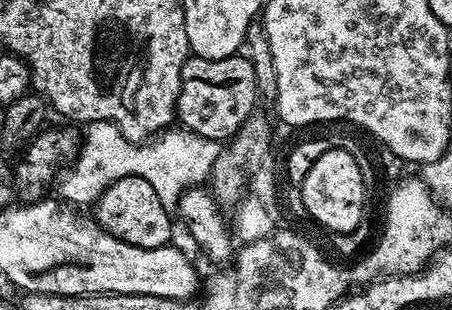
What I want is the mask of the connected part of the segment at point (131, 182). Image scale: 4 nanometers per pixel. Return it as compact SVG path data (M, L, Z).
M126 176L109 185L93 205L93 219L109 234L142 248L162 248L171 236L172 213L161 206L157 190L140 176Z

